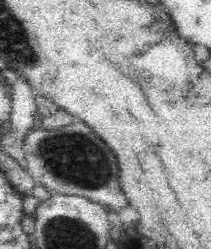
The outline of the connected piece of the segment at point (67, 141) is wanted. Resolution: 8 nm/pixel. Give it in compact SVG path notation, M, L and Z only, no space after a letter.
M71 124L50 132L37 127L25 137L24 149L25 169L51 195L59 193L82 196L109 208L110 213L129 206L123 190L119 188L117 158L87 124Z

